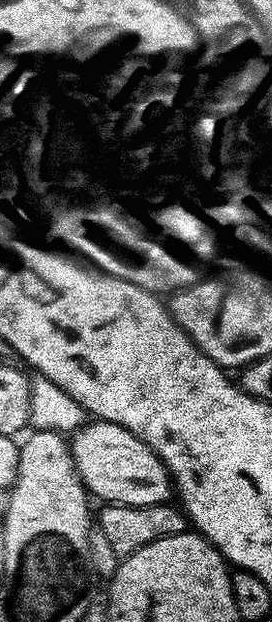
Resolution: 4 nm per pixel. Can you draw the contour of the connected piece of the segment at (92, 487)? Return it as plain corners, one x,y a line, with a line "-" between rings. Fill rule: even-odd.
100,420
86,421
73,431
69,442
73,467
94,499
114,506
163,506
174,497
175,487
161,457
127,428

